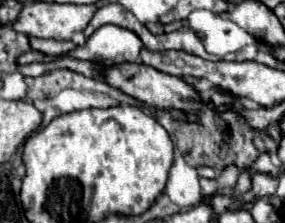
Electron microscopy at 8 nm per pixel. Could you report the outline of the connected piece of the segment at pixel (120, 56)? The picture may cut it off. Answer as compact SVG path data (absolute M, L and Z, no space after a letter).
M106 24L102 28L98 28L84 46L76 48L74 58L82 58L82 60L92 60L96 64L104 64L104 66L116 66L116 64L126 64L130 60L138 60L142 42L140 38L130 32L124 30L120 26L112 26Z

